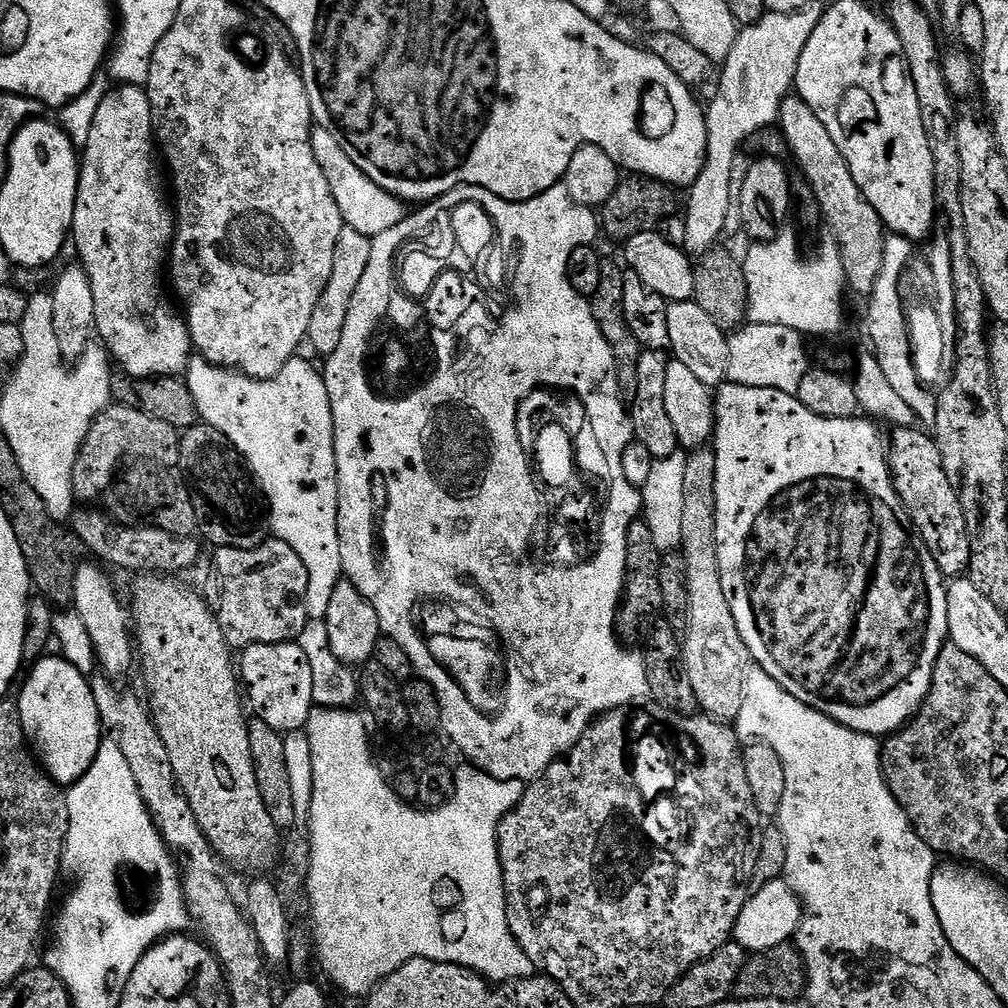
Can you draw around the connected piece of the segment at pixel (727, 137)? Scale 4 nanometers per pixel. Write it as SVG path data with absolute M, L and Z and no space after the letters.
M809 6L801 12L768 12L757 24L745 27L736 37L734 50L723 61L724 73L720 76L720 89L716 97L706 104L706 130L708 131L708 159L704 165L704 174L691 185L692 197L688 200L686 222L686 242L683 249L693 258L699 258L717 247L719 236L725 235L726 218L730 214L730 182L733 173L733 159L742 152L742 145L748 141L750 134L763 128L773 127L779 121L782 102L793 91L798 74L798 58L814 34L822 12L818 7Z

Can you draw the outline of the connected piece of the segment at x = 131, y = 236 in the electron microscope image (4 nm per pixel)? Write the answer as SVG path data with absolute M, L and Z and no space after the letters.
M122 84L105 91L102 102L98 106L98 114L94 114L94 126L90 126L90 138L82 145L82 167L80 170L80 189L76 195L74 206L74 218L72 219L72 230L70 233L71 243L76 243L76 252L80 255L79 263L86 270L90 278L90 290L94 290L94 314L96 315L95 331L102 339L103 347L108 349L108 355L113 361L120 363L120 368L125 377L134 380L151 380L162 376L179 377L187 373L189 364L194 359L192 347L192 336L188 332L185 317L179 311L172 312L172 304L164 297L164 284L166 288L166 261L170 256L170 249L178 227L174 208L168 205L164 192L160 189L160 172L156 169L158 156L154 151L154 129L152 126L152 107L147 91L138 84Z

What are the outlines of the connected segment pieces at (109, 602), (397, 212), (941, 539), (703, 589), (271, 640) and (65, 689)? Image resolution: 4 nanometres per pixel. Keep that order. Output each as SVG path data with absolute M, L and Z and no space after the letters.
M81 562L76 571L72 587L74 610L79 613L82 622L86 622L86 630L94 642L99 667L109 677L117 678L116 676L124 676L131 670L132 660L134 664L134 640L130 635L130 612L125 605L124 608L120 605L111 578L103 572L105 569L99 563L91 563Z
M319 126L313 127L312 145L314 158L318 158L318 164L322 166L330 182L332 197L338 202L338 208L347 227L358 230L358 234L377 238L376 236L386 235L391 228L396 228L403 222L405 201L382 190L382 186L370 182L370 178L366 178L366 174L362 174L362 170L358 170L358 166L350 162L350 154L342 150L342 146L336 141L334 134L330 134L330 130Z
M919 427L901 428L890 436L890 447L887 449L888 468L892 472L892 481L896 487L896 493L905 510L910 514L916 533L922 537L925 546L932 551L934 562L938 562L940 573L946 578L960 578L965 575L970 566L970 534L966 526L966 514L962 510L960 495L950 486L950 478L946 478L946 470L942 466L942 454L938 450L935 439L928 436Z
M711 447L693 448L687 453L686 478L682 481L682 542L680 548L686 558L686 575L690 586L690 606L688 607L688 629L682 634L682 659L688 675L690 686L694 686L694 694L700 703L699 711L712 717L713 720L725 722L735 721L738 710L742 710L742 694L744 683L748 677L748 669L753 658L748 652L746 642L742 642L742 634L738 634L738 626L734 622L734 614L730 614L730 602L726 602L726 590L722 590L722 574L718 570L718 550L716 549L716 453Z
M269 538L254 550L216 548L212 556L212 577L208 580L206 599L216 614L216 621L226 638L229 649L243 650L255 644L286 644L296 642L308 622L306 590L308 575L302 558L286 546L286 542Z
M48 654L37 664L31 665L28 681L18 695L20 717L29 745L34 746L35 755L45 772L61 786L78 783L90 770L102 743L102 729L98 706L94 702L94 694L89 677L83 676L77 668L70 666L59 655Z

